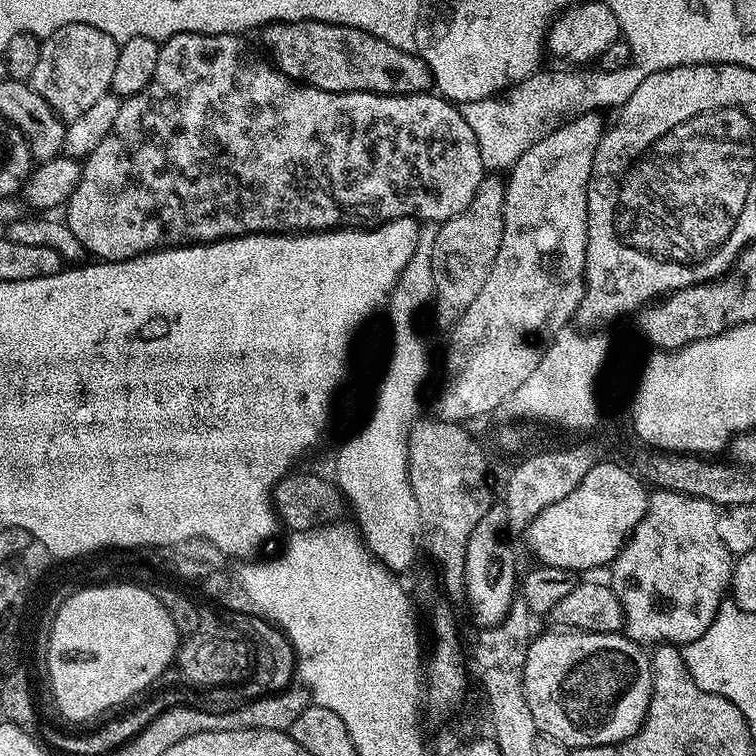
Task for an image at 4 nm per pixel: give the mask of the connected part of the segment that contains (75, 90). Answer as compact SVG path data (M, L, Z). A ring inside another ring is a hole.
M67 24L54 34L43 37L38 63L31 78L35 92L42 94L60 119L67 122L78 118L89 106L94 106L98 98L109 95L114 65L118 62L120 45L110 34L89 24Z

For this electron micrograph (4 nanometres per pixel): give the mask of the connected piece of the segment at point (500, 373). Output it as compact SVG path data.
M581 111L571 118L565 119L561 128L556 128L553 132L545 131L539 139L525 151L516 164L512 165L506 176L504 185L504 207L500 209L504 219L504 229L502 230L502 246L492 263L490 274L486 278L486 286L482 286L482 294L474 298L460 315L460 323L453 325L450 332L452 337L448 340L448 349L444 352L444 389L440 392L438 400L439 417L449 423L469 422L472 418L484 416L496 408L500 409L507 405L512 399L514 390L534 374L534 366L538 366L541 356L544 355L546 338L551 338L563 328L569 327L570 321L575 317L576 311L580 309L580 303L584 301L584 274L587 272L586 254L588 253L588 183L592 177L592 163L594 154L598 150L598 142L604 136L606 123L599 111Z

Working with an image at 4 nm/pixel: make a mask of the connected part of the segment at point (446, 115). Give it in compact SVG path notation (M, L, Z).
M187 32L186 34L178 34L160 44L158 66L154 69L154 78L150 78L150 82L141 92L127 97L121 103L118 118L114 118L114 126L110 130L110 134L106 134L106 138L102 138L102 142L98 142L98 146L94 146L92 153L83 161L78 186L74 190L74 194L70 194L67 205L62 212L64 223L70 226L70 230L74 230L74 238L78 238L78 242L82 242L85 253L89 257L100 262L129 260L135 256L144 256L148 252L159 252L162 248L182 248L185 244L213 244L216 240L226 240L230 236L299 234L302 232L335 230L345 223L344 208L356 208L355 223L360 226L385 224L387 220L397 220L403 216L413 217L420 222L425 222L424 220L443 222L462 214L462 210L466 210L466 206L470 206L470 202L474 202L474 194L478 194L478 186L484 181L486 171L482 164L481 155L478 152L477 139L470 127L466 126L466 121L462 118L459 107L453 101L445 100L439 94L429 94L428 92L418 92L410 96L381 96L379 92L327 92L321 88L313 88L303 82L292 80L285 72L280 71L275 64L265 59L263 55L260 55L260 57L248 52L247 46L240 40L243 39L236 34L204 36L201 32Z

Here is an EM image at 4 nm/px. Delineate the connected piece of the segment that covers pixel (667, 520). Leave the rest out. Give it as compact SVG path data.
M665 488L648 497L646 514L610 565L610 587L622 606L623 631L641 646L683 646L702 636L732 583L734 557L718 538L717 505Z

